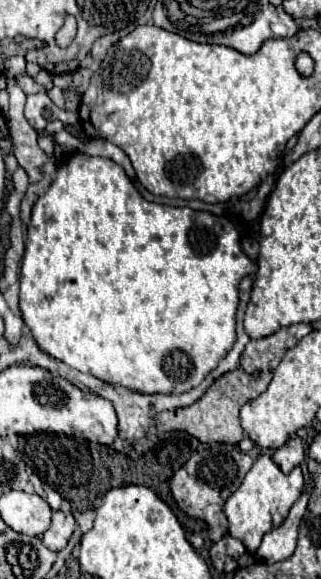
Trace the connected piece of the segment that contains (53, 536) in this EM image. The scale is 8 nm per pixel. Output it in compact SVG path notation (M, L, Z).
M55 511L53 513L53 521L51 521L51 527L43 533L43 545L51 551L61 551L69 537L73 535L73 529L75 529L75 521L73 521L73 515L71 511Z

